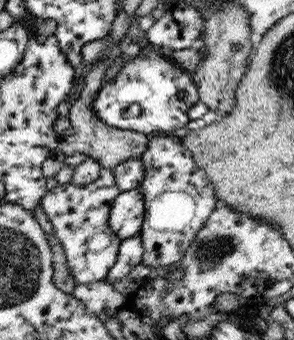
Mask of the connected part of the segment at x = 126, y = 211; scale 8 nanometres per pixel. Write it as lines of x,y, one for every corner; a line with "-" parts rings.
133,189
122,192
109,213
109,227
124,241
139,234
145,222
145,200
142,193

